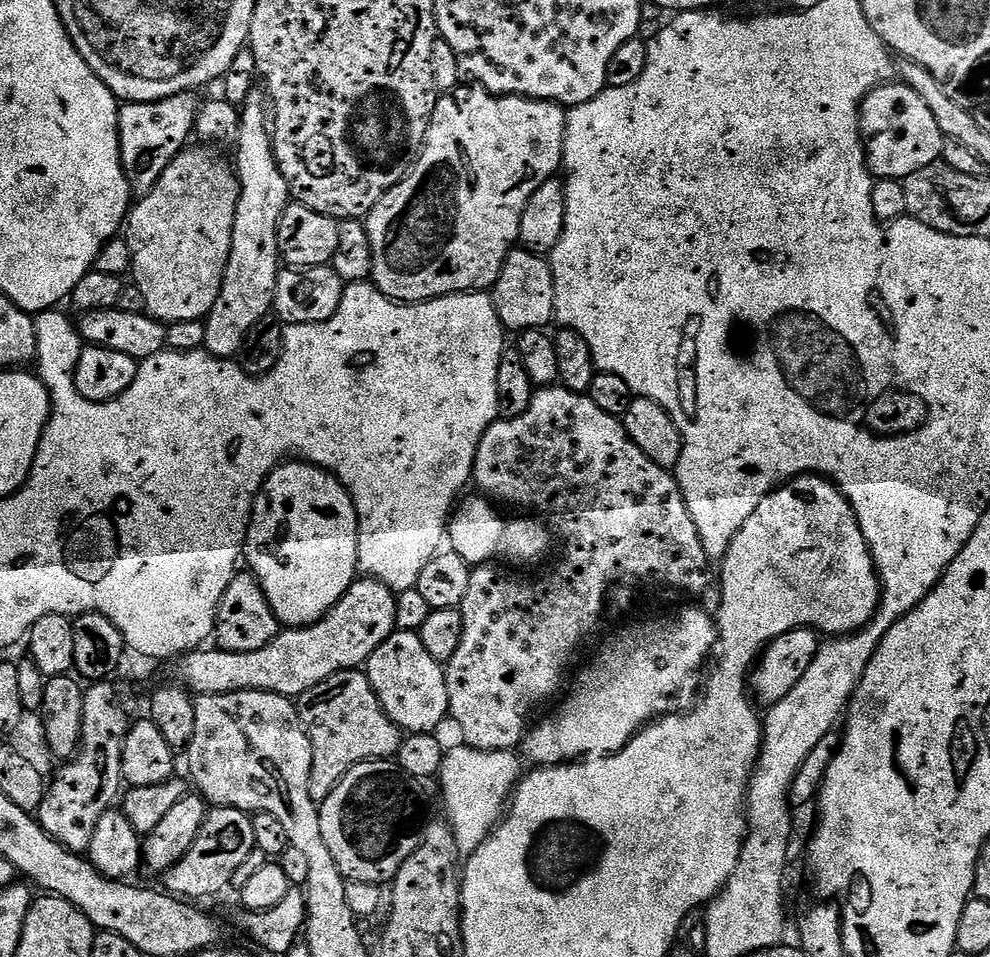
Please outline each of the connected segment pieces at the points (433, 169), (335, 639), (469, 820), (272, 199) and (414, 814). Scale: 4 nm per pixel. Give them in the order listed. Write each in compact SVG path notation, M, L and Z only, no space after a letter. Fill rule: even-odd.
M458 86L453 92L445 92L437 99L436 108L432 112L432 123L424 139L424 146L416 158L415 164L400 183L388 191L385 196L370 210L366 217L366 227L372 251L371 283L383 296L401 304L420 304L424 300L437 300L440 296L456 296L460 292L483 292L495 285L500 277L502 266L508 253L517 247L520 239L520 223L522 210L526 210L526 202L530 202L530 194L538 190L548 180L553 179L561 171L564 163L564 121L566 112L559 104L551 104L548 100L529 100L526 96L498 96L495 92L487 92L485 88Z
M357 578L346 590L346 594L342 594L342 598L336 603L330 611L325 614L321 620L314 622L305 628L284 628L275 638L266 646L262 646L262 650L250 650L249 652L227 652L218 647L204 646L195 652L189 652L177 659L175 679L183 684L185 688L191 690L196 696L209 696L210 694L226 694L227 692L249 692L250 690L258 690L259 692L276 692L279 696L287 696L289 698L298 698L306 690L310 690L314 686L318 686L318 682L326 682L326 678L330 678L339 672L359 669L361 666L367 665L370 654L374 654L374 650L378 650L378 646L382 646L382 642L386 642L386 638L390 638L390 634L397 631L396 626L396 597L397 593L387 588L381 580L371 578Z
M467 746L449 747L444 753L438 783L444 791L444 808L448 825L456 835L461 853L471 854L492 833L506 812L506 805L522 779L521 757L515 751L487 752ZM516 755L518 757L516 757Z
M254 90L246 98L246 102L239 109L240 132L236 135L235 147L240 147L240 153L234 156L234 171L236 179L240 181L240 197L234 214L234 230L232 231L232 245L230 258L226 262L226 270L222 278L222 286L218 294L218 302L204 320L206 338L204 348L211 356L232 358L237 355L240 347L247 338L248 331L273 311L274 290L278 282L278 274L282 267L280 251L278 250L278 222L290 203L290 193L286 178L282 178L282 170L272 153L272 134L270 131L270 108L266 103L263 91Z
M391 759L367 760L350 769L323 804L319 805L322 838L345 881L387 885L395 880L402 862L406 862L406 858L418 850L420 840L424 837L426 815L416 788L419 788L417 781L405 774L399 763Z

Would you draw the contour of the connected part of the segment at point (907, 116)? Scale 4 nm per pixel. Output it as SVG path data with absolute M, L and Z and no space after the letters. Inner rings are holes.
M903 82L881 84L860 105L860 135L864 137L864 155L873 177L882 180L904 180L910 174L937 163L944 151L945 135L941 132L934 114L914 89Z

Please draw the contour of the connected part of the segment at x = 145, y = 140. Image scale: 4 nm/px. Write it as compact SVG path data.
M195 91L179 92L170 98L162 98L154 102L141 104L120 104L120 161L137 197L142 197L158 182L160 175L170 166L178 153L184 151L193 139L196 127L196 114L200 110L201 101L196 100Z

